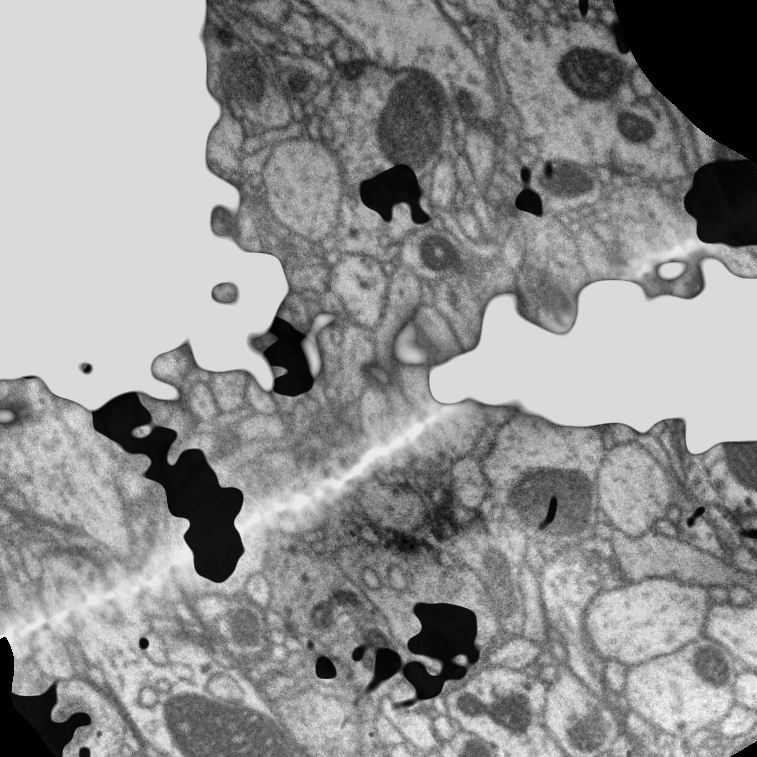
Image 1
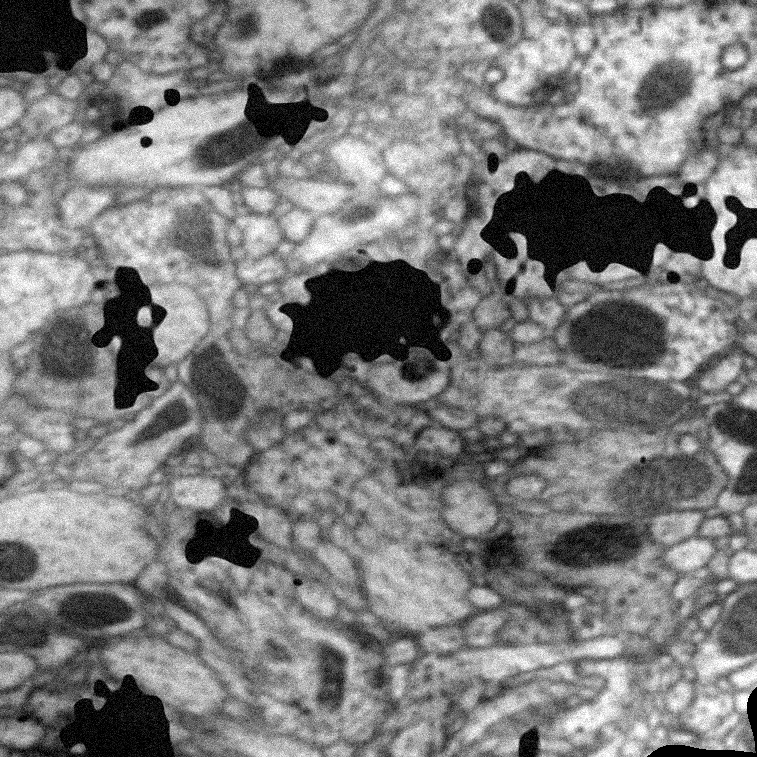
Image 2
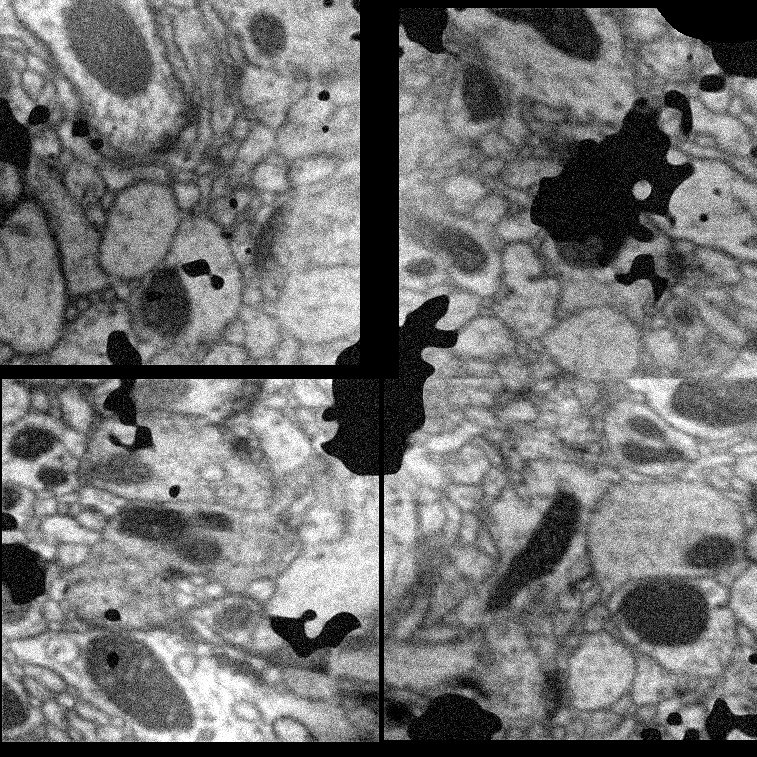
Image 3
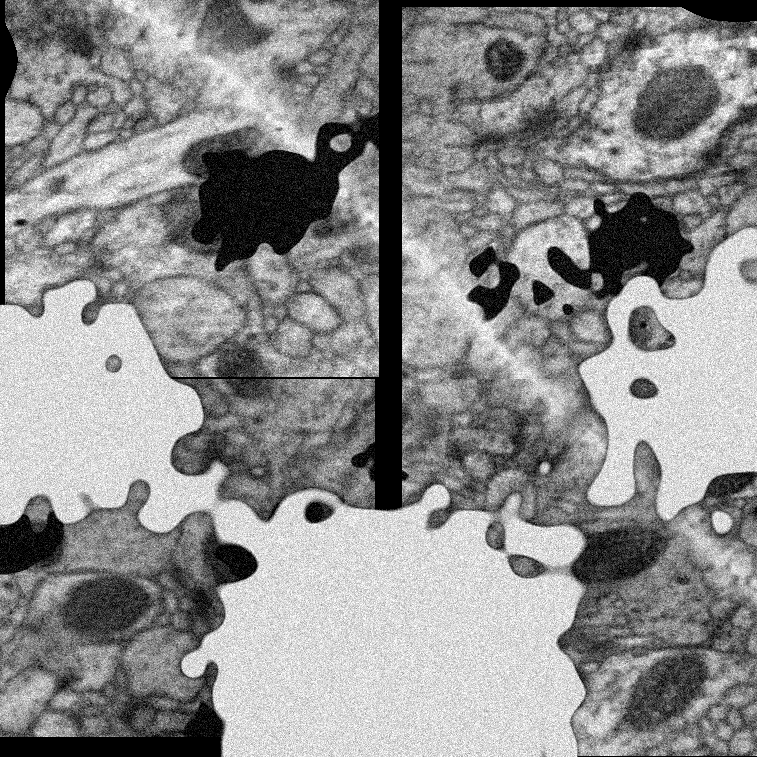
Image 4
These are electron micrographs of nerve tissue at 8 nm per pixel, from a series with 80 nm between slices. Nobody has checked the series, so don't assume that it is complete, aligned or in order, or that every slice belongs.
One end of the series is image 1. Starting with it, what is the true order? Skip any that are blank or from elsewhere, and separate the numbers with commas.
1, 3, 4, 2

